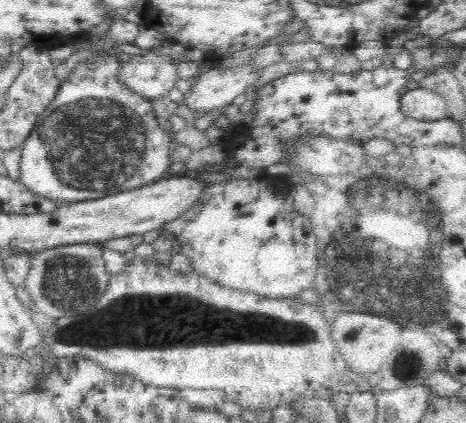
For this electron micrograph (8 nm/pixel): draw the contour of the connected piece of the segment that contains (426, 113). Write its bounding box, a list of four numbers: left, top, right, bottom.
[400,86,448,120]

